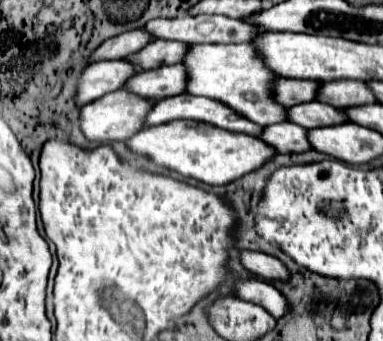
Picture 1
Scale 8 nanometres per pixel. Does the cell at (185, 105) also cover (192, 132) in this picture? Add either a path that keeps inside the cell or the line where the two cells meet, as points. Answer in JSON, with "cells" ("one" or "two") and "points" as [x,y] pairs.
{"cells":"two","points":[[144,128],[164,125],[176,120],[189,120],[215,125],[216,128],[221,128],[228,132],[258,136]]}

